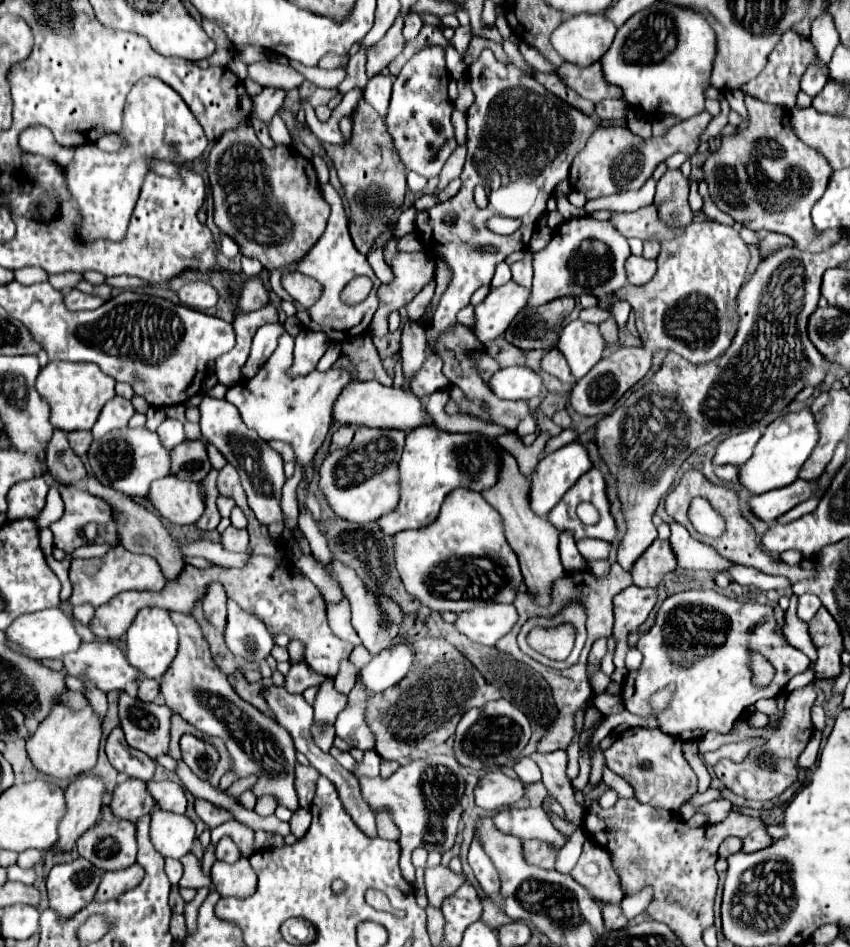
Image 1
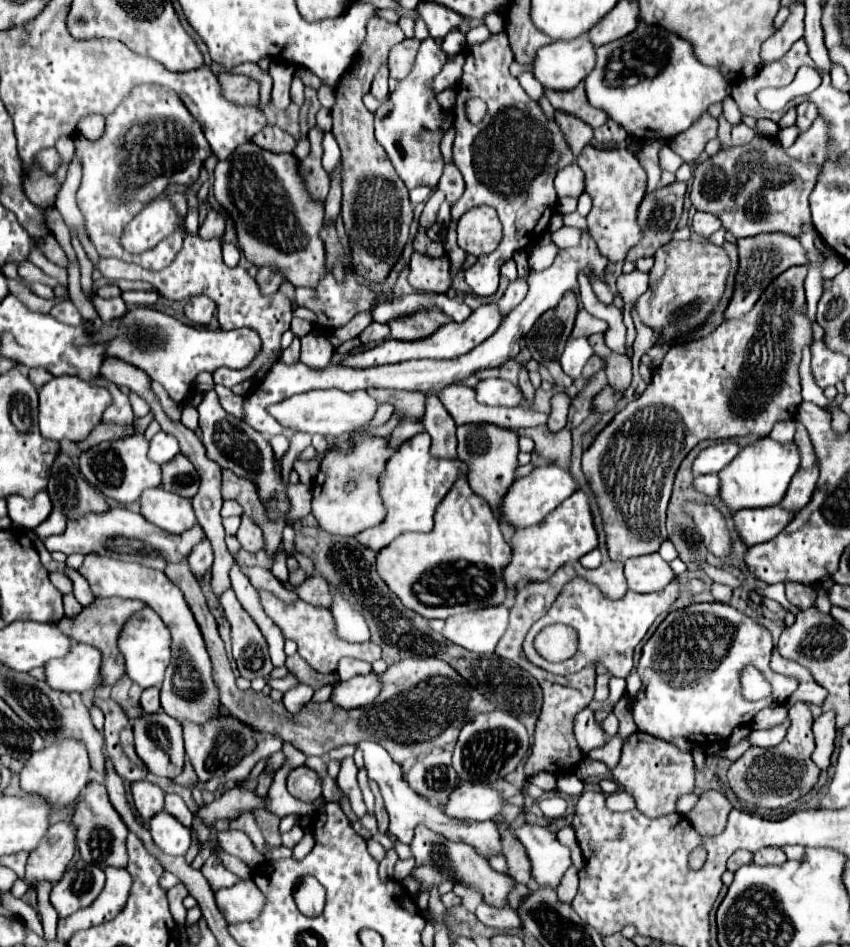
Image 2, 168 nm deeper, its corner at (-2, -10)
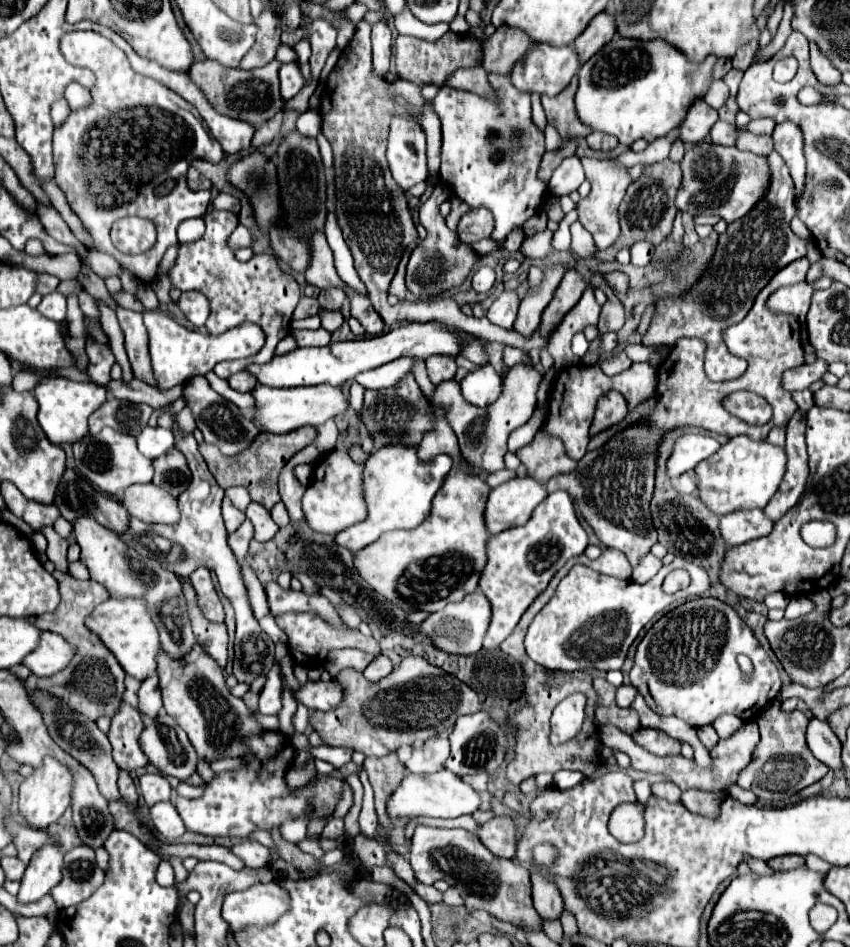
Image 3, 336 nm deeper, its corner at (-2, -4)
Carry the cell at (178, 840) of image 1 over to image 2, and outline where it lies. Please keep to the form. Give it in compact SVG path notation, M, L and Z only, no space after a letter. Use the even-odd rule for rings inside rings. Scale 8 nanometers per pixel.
M160 811L150 819L150 835L154 843L166 853L166 855L186 855L186 851L192 845L192 833L188 827L178 823L170 813Z

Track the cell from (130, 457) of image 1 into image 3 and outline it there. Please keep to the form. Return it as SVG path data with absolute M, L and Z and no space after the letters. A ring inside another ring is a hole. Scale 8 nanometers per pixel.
M102 429L98 435L86 435L78 443L74 443L72 449L74 449L74 461L78 473L86 477L90 483L98 485L108 495L120 497L122 491L134 483L152 481L154 475L152 461L138 451L136 439L132 435L118 433L114 429Z

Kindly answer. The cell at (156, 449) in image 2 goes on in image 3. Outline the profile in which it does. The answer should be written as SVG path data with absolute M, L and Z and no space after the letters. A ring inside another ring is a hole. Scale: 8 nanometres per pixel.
M146 427L142 429L142 433L136 437L138 441L138 449L144 457L148 459L156 459L162 453L166 453L170 447L174 447L174 435L170 429L162 429L162 427Z

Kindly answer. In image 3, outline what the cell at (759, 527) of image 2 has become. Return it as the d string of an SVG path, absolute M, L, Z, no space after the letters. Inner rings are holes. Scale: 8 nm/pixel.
M762 509L738 511L738 513L724 515L720 519L720 535L730 547L764 537L770 533L772 527L774 523L764 515Z

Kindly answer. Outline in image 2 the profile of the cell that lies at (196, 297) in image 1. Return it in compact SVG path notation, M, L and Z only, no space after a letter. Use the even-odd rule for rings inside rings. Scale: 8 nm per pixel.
M198 295L198 297L190 297L186 307L184 307L184 315L192 321L192 323L200 323L206 325L212 317L214 317L216 305L210 297L206 295Z

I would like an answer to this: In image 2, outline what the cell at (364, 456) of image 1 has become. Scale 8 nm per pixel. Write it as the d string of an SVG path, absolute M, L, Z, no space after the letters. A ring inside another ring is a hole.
M366 437L358 441L352 453L342 455L336 451L330 451L322 463L318 477L312 485L312 513L318 519L320 527L324 531L330 531L334 535L342 537L356 537L364 529L376 527L386 519L386 507L380 497L380 485L378 479L386 469L386 461L400 449L398 445L390 445L388 437Z

